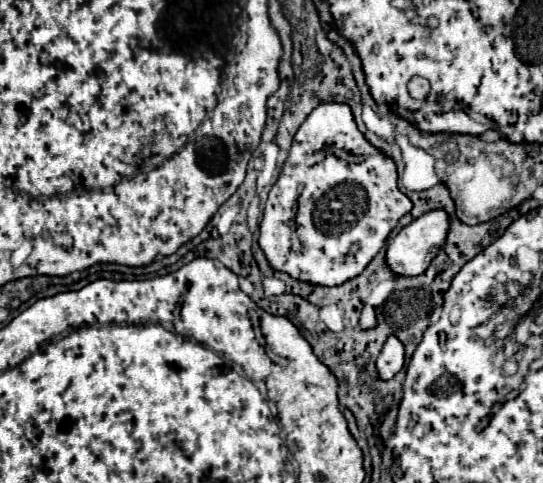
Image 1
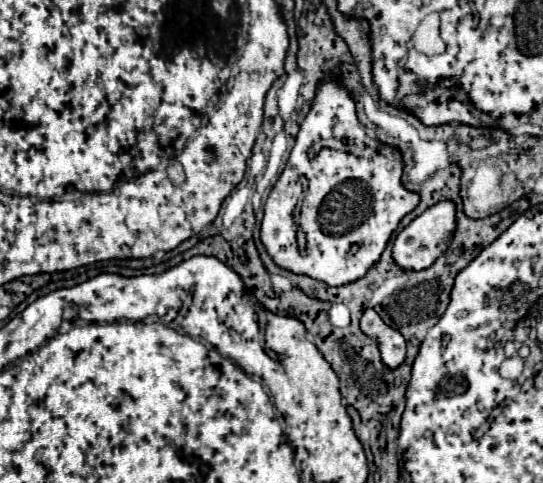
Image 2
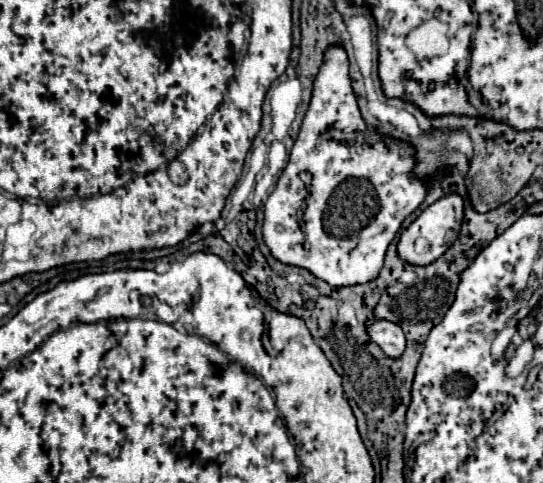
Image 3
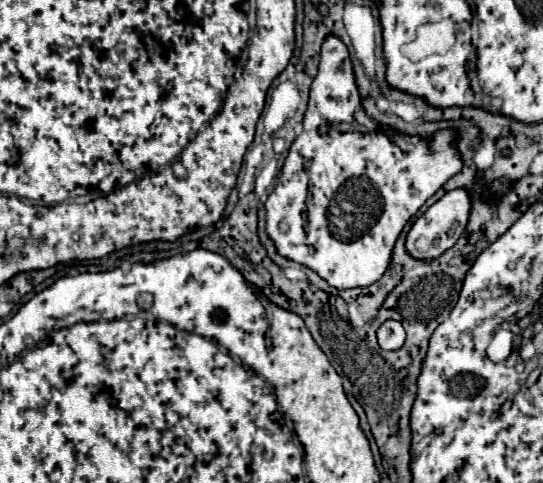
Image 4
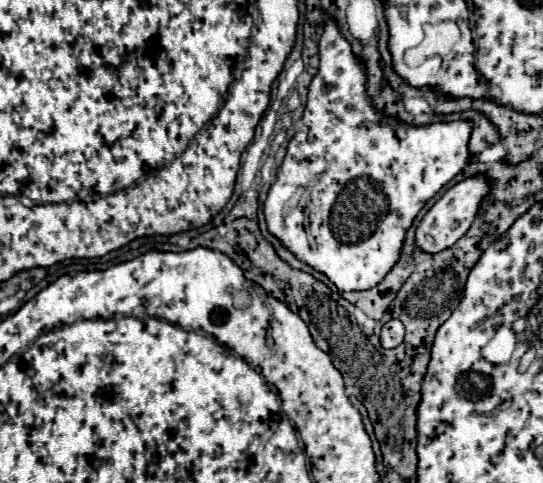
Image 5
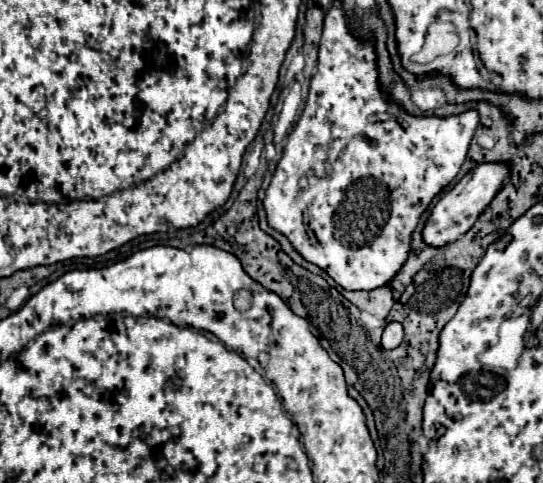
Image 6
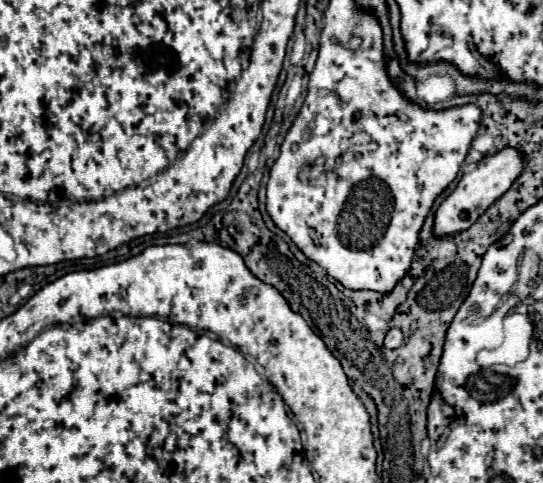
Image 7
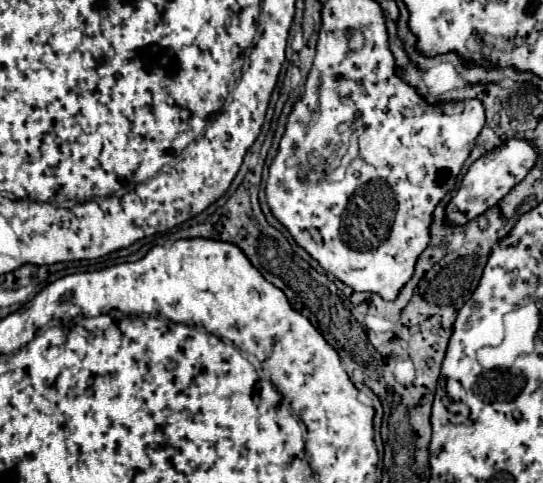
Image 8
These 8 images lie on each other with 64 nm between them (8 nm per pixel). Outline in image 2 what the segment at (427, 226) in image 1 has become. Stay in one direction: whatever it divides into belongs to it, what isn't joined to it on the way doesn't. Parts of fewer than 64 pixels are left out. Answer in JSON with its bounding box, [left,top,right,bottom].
[392,200,456,270]

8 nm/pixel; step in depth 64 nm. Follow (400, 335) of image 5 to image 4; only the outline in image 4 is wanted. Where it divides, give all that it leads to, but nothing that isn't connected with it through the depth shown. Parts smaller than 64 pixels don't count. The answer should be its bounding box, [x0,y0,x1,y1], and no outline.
[380,320,404,350]

